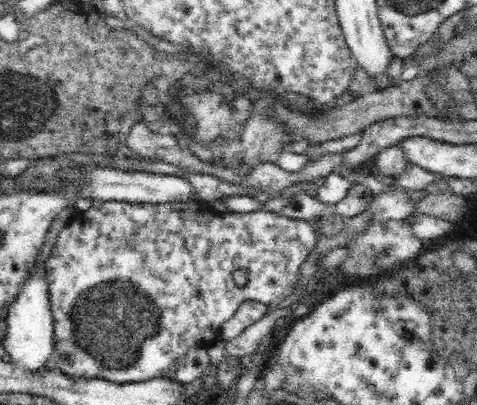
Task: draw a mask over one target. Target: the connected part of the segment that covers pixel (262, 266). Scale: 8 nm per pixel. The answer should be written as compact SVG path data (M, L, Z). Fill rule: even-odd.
M195 198L170 201L107 201L99 209L91 206L87 212L77 212L53 236L55 244L43 272L55 321L52 358L56 369L78 377L104 378L117 382L143 382L162 376L166 370L175 372L180 363L179 359L182 359L182 363L188 348L207 347L215 342L223 322L229 320L246 300L256 300L269 308L276 308L287 296L293 294L293 290L298 286L301 268L316 247L319 226L319 222L289 218L280 212L221 214L209 203ZM237 269L246 269L248 272L248 281L244 286L238 286L233 279L233 271Z

